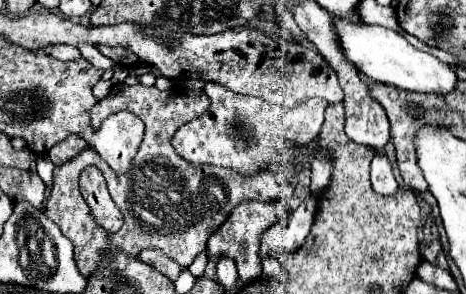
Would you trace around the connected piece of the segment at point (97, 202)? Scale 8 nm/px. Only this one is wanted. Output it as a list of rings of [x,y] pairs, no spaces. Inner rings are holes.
[[[91,165],[91,167],[83,169],[83,173],[79,177],[79,185],[81,185],[81,193],[83,193],[85,201],[91,207],[95,221],[101,227],[105,227],[109,233],[117,231],[119,225],[123,225],[123,213],[111,201],[107,181],[103,181],[103,173]]]

